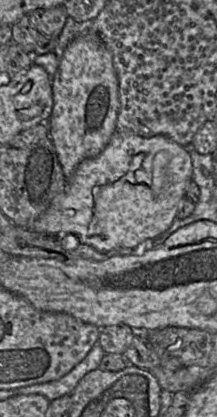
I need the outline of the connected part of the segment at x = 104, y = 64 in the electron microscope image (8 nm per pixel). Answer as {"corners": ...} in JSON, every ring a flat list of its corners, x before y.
{"corners":[[97,34,78,35,67,45,51,87,53,106,47,127,64,176,69,179,80,162,103,151,116,128,120,107,118,79,112,55]]}

